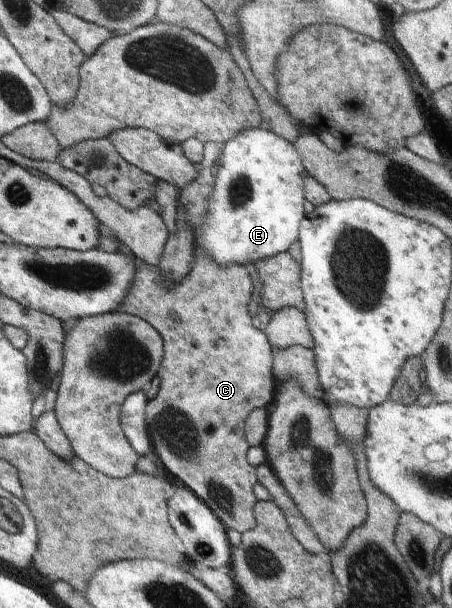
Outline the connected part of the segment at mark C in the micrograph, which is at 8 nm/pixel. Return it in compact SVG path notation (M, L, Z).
M119 242L119 252L128 257L135 265L135 274L131 281L128 291L123 297L122 303L119 305L117 312L127 313L147 321L161 335L164 342L164 355L161 366L159 367L156 376L161 380L161 386L155 400L149 400L146 404L146 423L148 424L148 432L151 432L153 439L153 448L156 454L161 458L161 462L166 466L167 470L181 480L184 486L195 493L197 498L200 498L212 511L217 518L226 526L227 529L237 530L244 533L248 530L253 530L256 525L254 517L254 506L258 501L253 492L253 485L258 482L258 474L256 468L247 460L247 450L249 443L246 441L244 430L246 429L245 421L247 415L256 408L265 407L271 400L274 399L274 392L277 384L274 381L272 373L272 348L270 347L268 338L265 336L263 329L257 329L251 322L251 316L247 314L247 306L252 304L253 283L251 276L247 272L247 267L243 263L233 263L230 265L220 265L205 249L200 249L199 245L195 245L190 263L189 274L183 277L178 283L168 283L164 281L164 276L160 270L153 265L148 265L141 259L138 259L131 251Z

